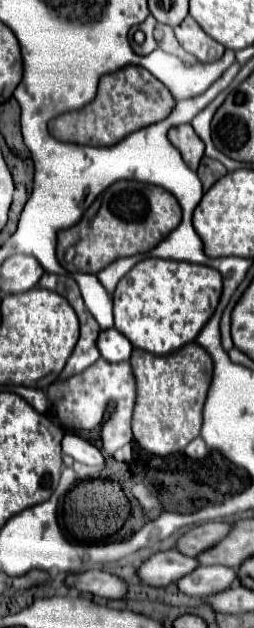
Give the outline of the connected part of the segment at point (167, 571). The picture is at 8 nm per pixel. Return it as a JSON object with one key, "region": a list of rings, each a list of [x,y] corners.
{"region":[[[175,548],[165,552],[155,552],[141,566],[137,566],[137,576],[147,586],[167,586],[177,582],[183,574],[197,568],[197,560],[179,554]]]}

